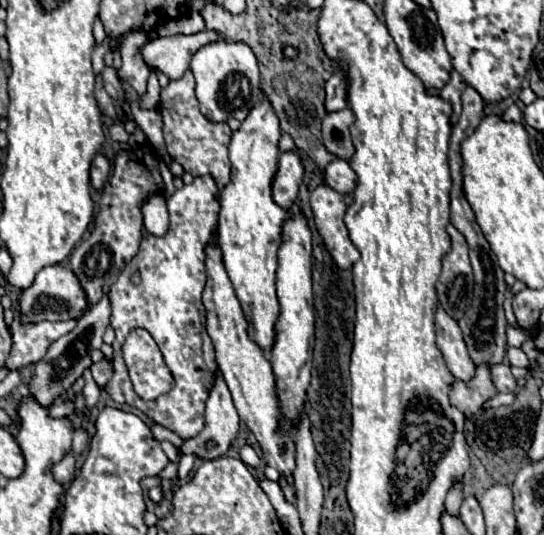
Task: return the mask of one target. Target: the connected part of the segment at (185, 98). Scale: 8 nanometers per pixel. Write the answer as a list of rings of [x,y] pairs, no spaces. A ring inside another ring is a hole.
[[[188,71],[180,81],[170,81],[170,85],[160,91],[158,111],[164,119],[162,131],[166,139],[166,151],[184,167],[184,171],[190,171],[194,177],[206,175],[206,173],[214,175],[218,181],[218,187],[222,189],[224,183],[228,183],[230,179],[228,143],[230,143],[232,131],[228,123],[214,123],[202,115],[194,89],[196,89],[196,81],[194,81],[194,75]]]

